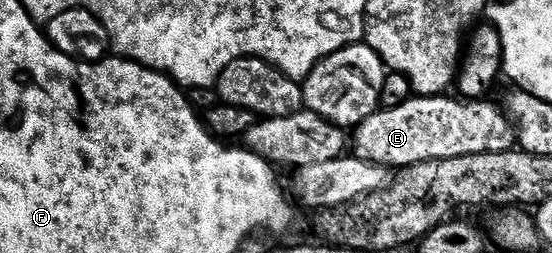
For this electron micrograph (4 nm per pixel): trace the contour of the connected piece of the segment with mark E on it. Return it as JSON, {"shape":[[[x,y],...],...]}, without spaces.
{"shape":[[[421,95],[403,105],[379,109],[351,131],[351,151],[364,162],[388,169],[404,169],[417,163],[454,159],[483,153],[503,153],[518,146],[517,129],[500,106],[481,99],[448,99],[445,95]]]}

